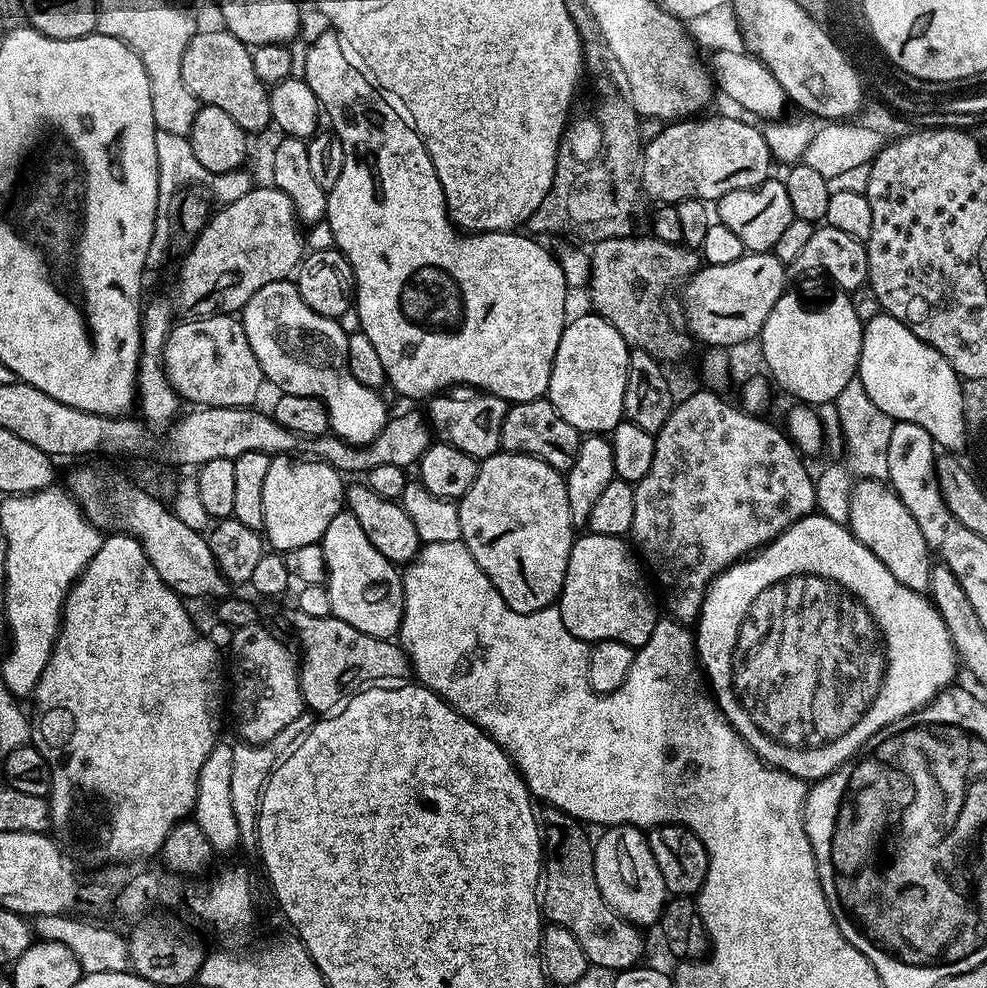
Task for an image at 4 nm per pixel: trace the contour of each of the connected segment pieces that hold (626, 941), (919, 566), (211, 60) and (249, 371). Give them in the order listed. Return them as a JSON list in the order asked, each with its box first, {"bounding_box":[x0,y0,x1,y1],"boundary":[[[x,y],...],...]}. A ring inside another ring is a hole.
[{"bounding_box":[538,808,643,968],"boundary":[[[560,808],[539,809],[538,823],[542,841],[542,871],[538,899],[545,921],[565,927],[577,939],[589,965],[600,968],[630,968],[643,950],[641,929],[635,924],[618,923],[612,907],[602,898],[594,874],[594,840],[588,837],[585,825]]]},{"bounding_box":[847,479,934,593],"boundary":[[[857,479],[852,486],[850,498],[850,518],[847,527],[856,535],[856,540],[866,546],[906,586],[915,592],[927,593],[930,586],[930,574],[934,563],[926,538],[914,522],[914,514],[898,498],[898,494],[883,480]]]},{"bounding_box":[182,30,271,136],"boundary":[[[227,30],[197,31],[182,54],[182,82],[201,105],[218,106],[248,136],[254,136],[271,125],[269,89],[254,71],[251,49]]]},{"bounding_box":[164,315,265,408],"boundary":[[[235,315],[197,316],[194,320],[181,319],[173,323],[164,343],[164,373],[168,375],[170,386],[181,401],[192,406],[205,408],[247,408],[255,405],[260,387],[265,387],[264,372],[250,350],[243,323]]]}]

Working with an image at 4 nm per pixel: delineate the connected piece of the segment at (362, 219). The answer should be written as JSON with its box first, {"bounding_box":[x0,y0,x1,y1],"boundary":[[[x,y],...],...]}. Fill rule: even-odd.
{"bounding_box":[302,30,570,404],"boundary":[[[327,30],[308,48],[308,53],[304,56],[304,72],[302,79],[314,90],[318,98],[323,115],[332,125],[331,131],[335,139],[340,141],[344,161],[342,162],[342,175],[338,177],[338,182],[334,182],[332,188],[327,189],[328,193],[328,214],[326,225],[332,231],[335,247],[339,248],[342,255],[347,256],[352,273],[356,276],[356,290],[354,293],[354,316],[360,319],[359,331],[370,338],[374,350],[378,350],[378,358],[382,358],[382,366],[388,375],[387,383],[392,384],[396,392],[401,392],[404,396],[424,396],[431,397],[433,394],[443,393],[453,386],[467,386],[472,390],[483,390],[500,396],[502,399],[512,404],[521,404],[531,400],[539,400],[547,393],[550,382],[550,370],[554,362],[554,354],[558,350],[558,342],[562,338],[562,330],[566,323],[568,312],[568,295],[570,289],[566,278],[562,274],[562,266],[556,261],[555,255],[543,248],[539,239],[531,235],[523,234],[513,230],[510,232],[478,232],[475,234],[465,234],[457,229],[450,217],[448,217],[448,206],[444,202],[444,191],[438,182],[438,174],[434,170],[434,162],[430,154],[424,148],[424,143],[418,138],[418,134],[398,114],[389,104],[382,99],[346,62],[346,54],[342,54],[342,46],[338,42],[335,31]]]}

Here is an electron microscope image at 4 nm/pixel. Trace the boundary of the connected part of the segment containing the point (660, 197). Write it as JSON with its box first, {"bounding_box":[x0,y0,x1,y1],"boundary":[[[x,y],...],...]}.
{"bounding_box":[638,116,774,205],"boundary":[[[707,116],[665,123],[658,138],[643,145],[638,180],[656,202],[674,205],[682,200],[715,202],[730,194],[730,190],[746,190],[769,179],[774,159],[765,133],[747,124],[752,123],[747,119]]]}

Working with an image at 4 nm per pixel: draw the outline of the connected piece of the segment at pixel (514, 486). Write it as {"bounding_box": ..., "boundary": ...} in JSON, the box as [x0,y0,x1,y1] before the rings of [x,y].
{"bounding_box":[460,451,574,612],"boundary":[[[498,451],[479,461],[480,469],[466,494],[460,497],[460,540],[470,550],[474,562],[488,575],[502,594],[506,606],[515,612],[537,612],[557,603],[566,566],[570,558],[574,525],[570,518],[570,498],[566,498],[567,479],[554,466],[536,456]]]}

